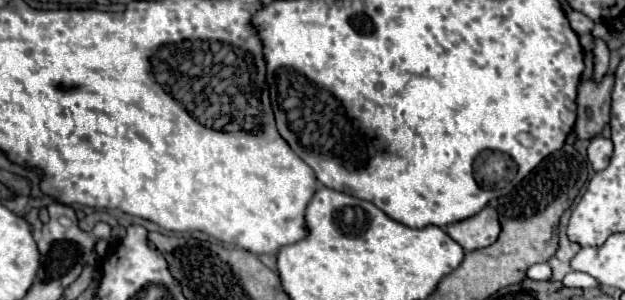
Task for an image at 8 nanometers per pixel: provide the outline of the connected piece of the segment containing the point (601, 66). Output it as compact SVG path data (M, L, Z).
M603 38L595 40L595 80L601 80L609 70L609 48Z

